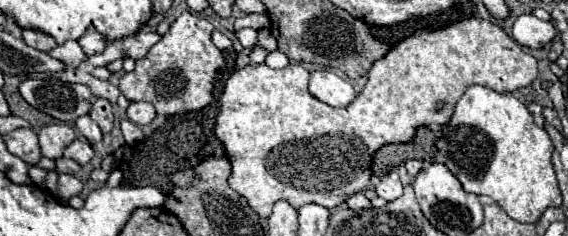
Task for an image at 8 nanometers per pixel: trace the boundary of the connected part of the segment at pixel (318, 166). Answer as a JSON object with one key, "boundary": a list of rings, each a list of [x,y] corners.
{"boundary":[[[470,17],[470,19],[462,19],[462,21],[456,21],[444,29],[438,29],[438,31],[432,31],[432,29],[426,29],[426,31],[416,31],[414,35],[402,39],[386,57],[378,59],[370,73],[367,74],[368,81],[364,91],[348,105],[348,107],[330,107],[322,101],[318,101],[314,95],[310,95],[308,91],[308,71],[296,63],[296,65],[288,65],[284,69],[270,69],[268,65],[254,65],[254,63],[248,63],[244,69],[236,69],[230,79],[226,81],[226,87],[224,87],[224,93],[220,95],[220,115],[216,119],[216,129],[214,133],[218,133],[218,139],[224,143],[226,147],[226,153],[228,153],[228,159],[232,163],[232,175],[230,175],[230,187],[234,191],[238,191],[242,197],[246,197],[248,205],[262,217],[270,217],[272,213],[272,205],[276,201],[288,201],[294,209],[300,209],[302,205],[308,205],[308,203],[318,203],[326,209],[334,209],[338,207],[340,203],[344,203],[350,195],[362,191],[368,187],[370,183],[370,177],[372,177],[372,159],[374,159],[374,153],[382,147],[382,145],[390,145],[390,143],[408,143],[414,139],[416,135],[416,129],[418,127],[428,127],[428,125],[446,125],[450,123],[450,117],[454,113],[454,105],[458,103],[458,99],[464,95],[464,91],[470,87],[470,85],[484,85],[484,87],[490,87],[498,93],[512,93],[516,89],[522,89],[522,87],[528,87],[538,71],[536,71],[536,59],[532,55],[528,55],[526,51],[522,51],[522,47],[510,39],[498,25],[494,25],[492,21],[484,21],[484,19],[478,19],[478,17]]]}

